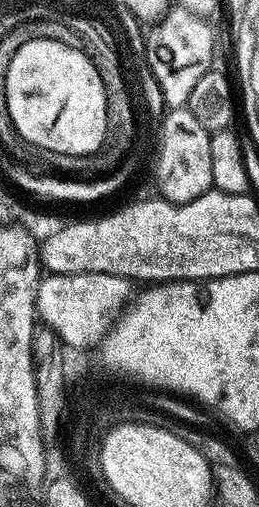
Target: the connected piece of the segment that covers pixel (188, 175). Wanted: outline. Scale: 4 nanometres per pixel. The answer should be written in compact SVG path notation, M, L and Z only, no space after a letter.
M170 109L162 123L162 144L158 147L158 160L154 163L157 194L169 203L187 203L214 187L212 181L212 153L208 150L210 132L192 117L188 109Z

